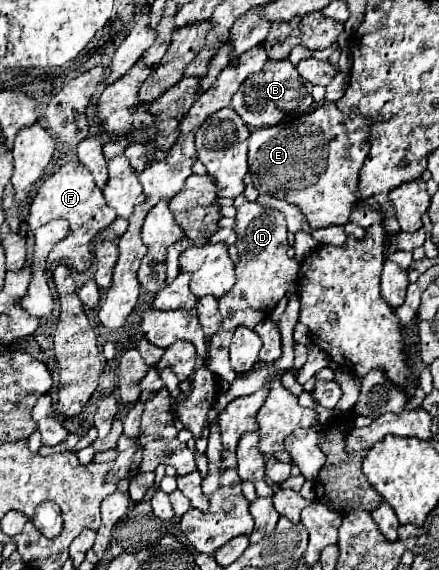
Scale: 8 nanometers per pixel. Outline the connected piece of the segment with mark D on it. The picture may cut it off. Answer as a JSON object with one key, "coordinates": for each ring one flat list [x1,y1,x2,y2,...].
{"coordinates":[[238,195,234,199,234,207,236,207,234,231,238,235,236,249,238,249,238,257,240,257,240,263,236,263,238,279,236,279,234,287,218,301,220,315,222,315,222,327,218,329,218,333,214,333,210,337,208,359,206,359,206,369,210,369,214,375,226,379,228,383,232,383,236,379,236,373,232,371,230,361,228,361,228,345,230,345,230,339,232,339,236,327,246,325,248,329,254,329,258,323,266,321,270,317,270,313,274,311,276,303,286,295,290,281,298,279,298,271,300,271,298,261,288,259,288,255,286,255,286,249,288,249,286,219,280,211,264,209,258,203,248,201,244,195]]}

